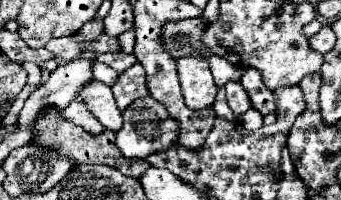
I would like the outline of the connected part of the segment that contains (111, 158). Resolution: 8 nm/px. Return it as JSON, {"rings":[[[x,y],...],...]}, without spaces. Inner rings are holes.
{"rings":[[[46,107],[46,111],[42,111],[34,125],[30,125],[32,131],[36,133],[36,137],[32,139],[32,143],[38,143],[42,145],[44,149],[52,149],[56,153],[60,153],[62,157],[70,157],[74,165],[90,165],[90,163],[102,163],[102,165],[110,165],[110,167],[116,167],[120,169],[124,175],[128,177],[138,177],[142,175],[142,171],[148,167],[148,163],[144,165],[144,161],[134,161],[134,163],[128,163],[126,159],[122,159],[122,153],[116,149],[114,145],[114,135],[110,131],[104,131],[102,135],[90,135],[86,133],[82,127],[74,125],[72,121],[68,119],[62,119],[62,111],[56,109],[56,107]]]}

